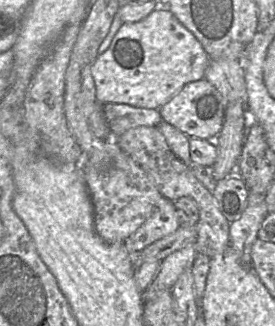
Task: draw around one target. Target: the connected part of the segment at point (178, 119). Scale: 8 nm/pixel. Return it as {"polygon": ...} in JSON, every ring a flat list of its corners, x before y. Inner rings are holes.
{"polygon":[[206,79,186,85,160,109,162,121,165,121,189,138,214,140,222,130,226,103,221,93]]}

